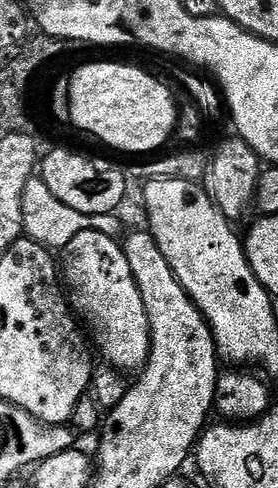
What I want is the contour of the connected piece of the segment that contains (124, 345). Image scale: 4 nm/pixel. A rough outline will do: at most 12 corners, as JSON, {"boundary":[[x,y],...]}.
{"boundary":[[77,234],[62,249],[74,315],[120,373],[151,331],[122,243]]}

